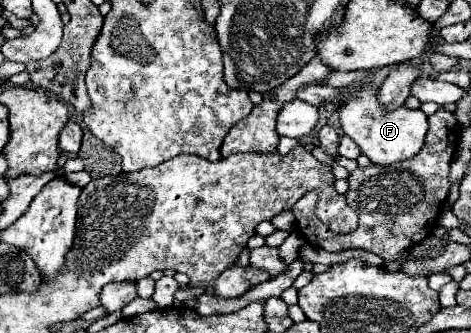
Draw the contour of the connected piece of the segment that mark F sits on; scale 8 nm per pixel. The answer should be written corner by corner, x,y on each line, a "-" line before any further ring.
361,83
347,89
343,97
343,105
339,105
337,109
343,133
359,145
361,153
367,155
371,163
377,163
377,165
391,165
417,155
419,149
423,147
425,133
429,127
427,115
421,109
407,109
405,105
393,111
387,111
379,103
377,91
379,87
373,83

